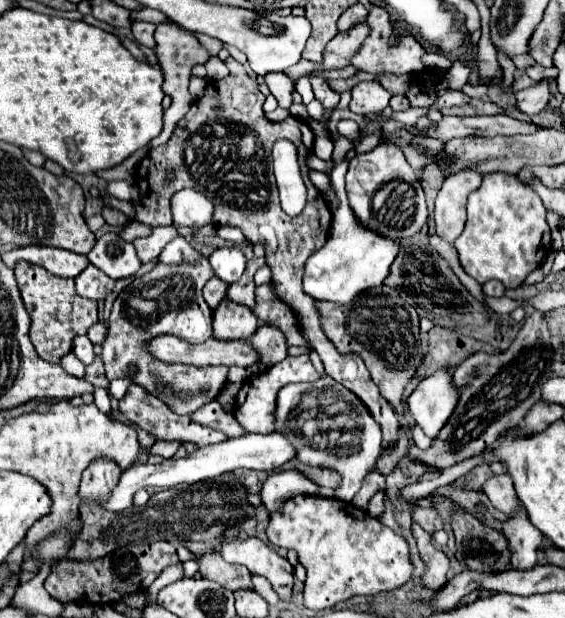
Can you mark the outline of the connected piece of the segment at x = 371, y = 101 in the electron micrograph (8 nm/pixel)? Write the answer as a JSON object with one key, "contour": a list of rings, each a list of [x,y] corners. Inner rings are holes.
{"contour":[[[359,82],[351,90],[351,102],[349,108],[355,114],[367,116],[367,114],[377,114],[389,104],[391,94],[379,84],[379,82]]]}

